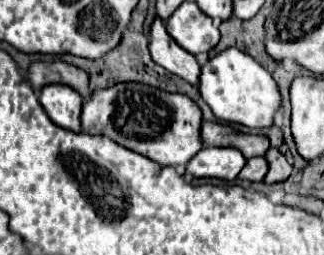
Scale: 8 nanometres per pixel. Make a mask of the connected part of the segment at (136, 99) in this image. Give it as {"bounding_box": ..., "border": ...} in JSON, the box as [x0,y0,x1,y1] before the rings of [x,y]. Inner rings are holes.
{"bounding_box":[81,82,203,166],"border":[[[119,82],[109,88],[93,88],[81,110],[81,130],[83,132],[109,136],[119,146],[139,152],[163,166],[187,164],[203,148],[201,122],[203,122],[201,108],[189,96],[157,90],[157,88],[141,84],[141,82]]]}

